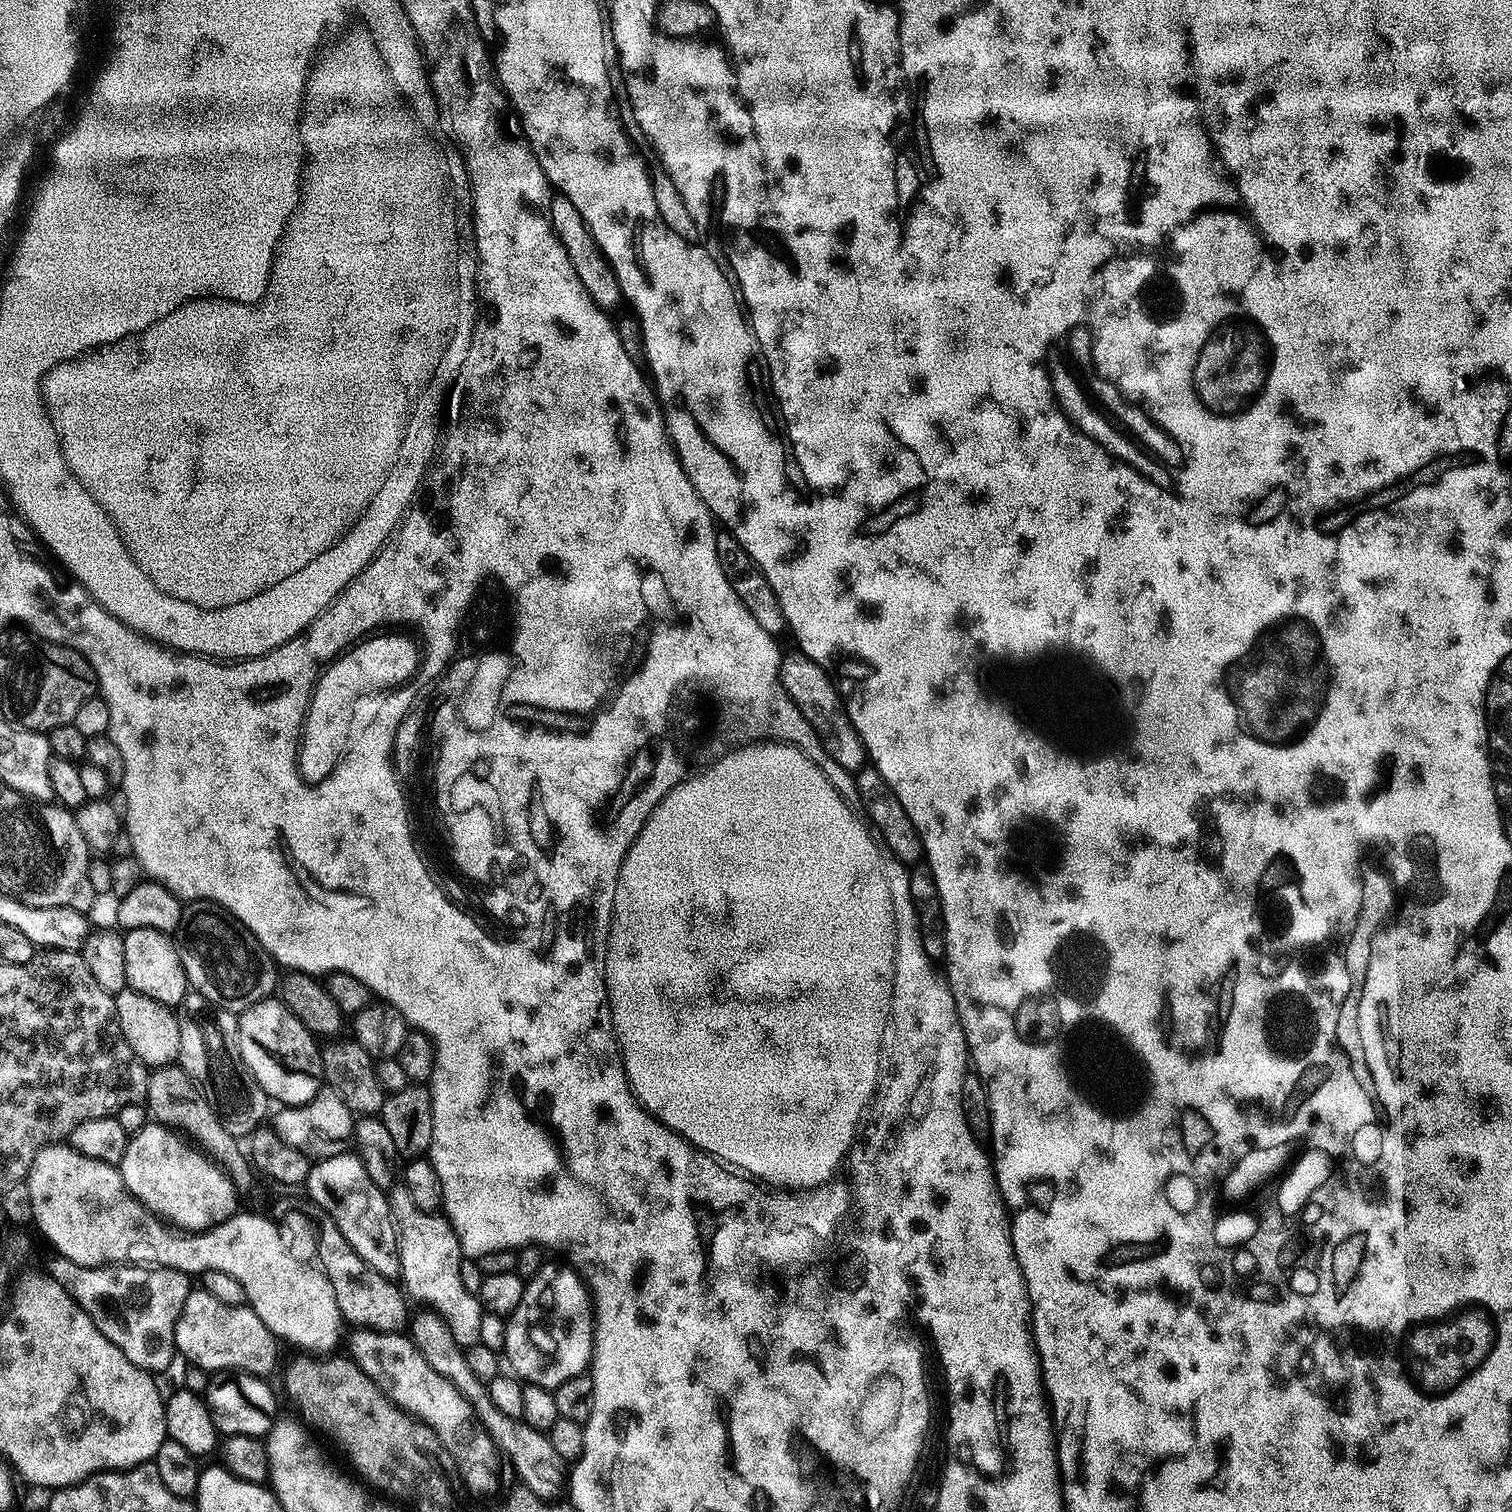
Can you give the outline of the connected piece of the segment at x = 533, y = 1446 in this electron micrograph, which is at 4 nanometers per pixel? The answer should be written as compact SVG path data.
M420 1310L411 1317L410 1339L413 1346L420 1351L422 1358L426 1360L442 1376L456 1387L457 1390L471 1404L475 1419L488 1436L496 1443L497 1449L502 1453L503 1459L512 1463L516 1476L521 1485L528 1488L538 1498L555 1501L559 1492L566 1488L566 1462L558 1458L554 1446L550 1446L550 1438L547 1434L534 1430L527 1422L518 1418L510 1418L510 1414L502 1414L498 1406L488 1393L488 1385L485 1381L474 1378L474 1370L470 1370L465 1349L450 1334L448 1323L442 1317L431 1310Z

